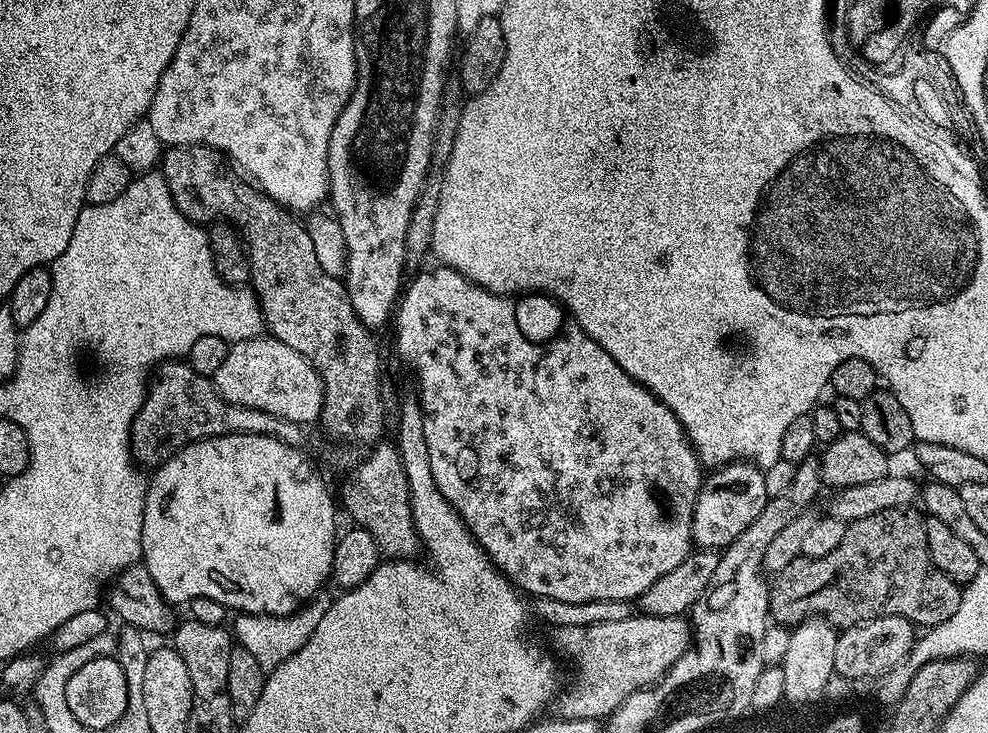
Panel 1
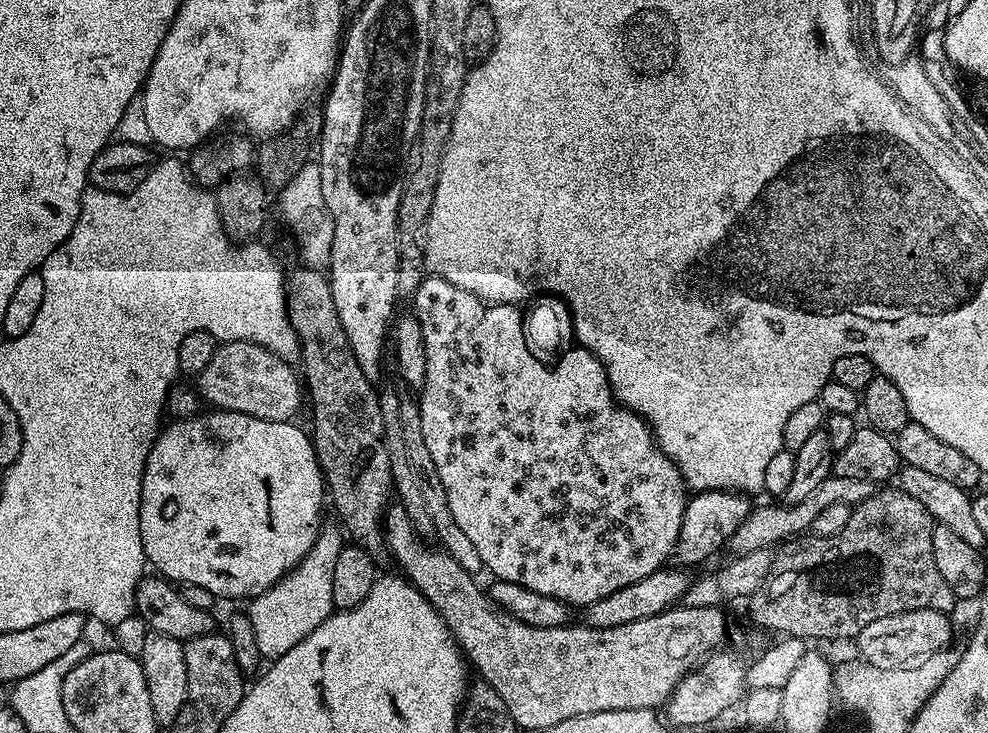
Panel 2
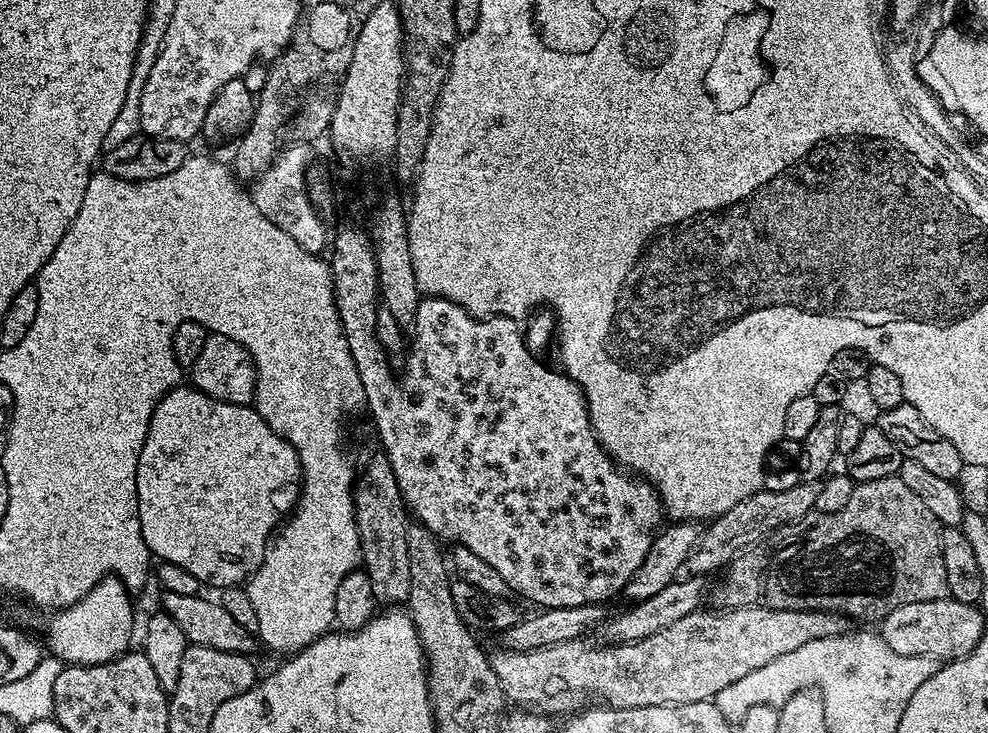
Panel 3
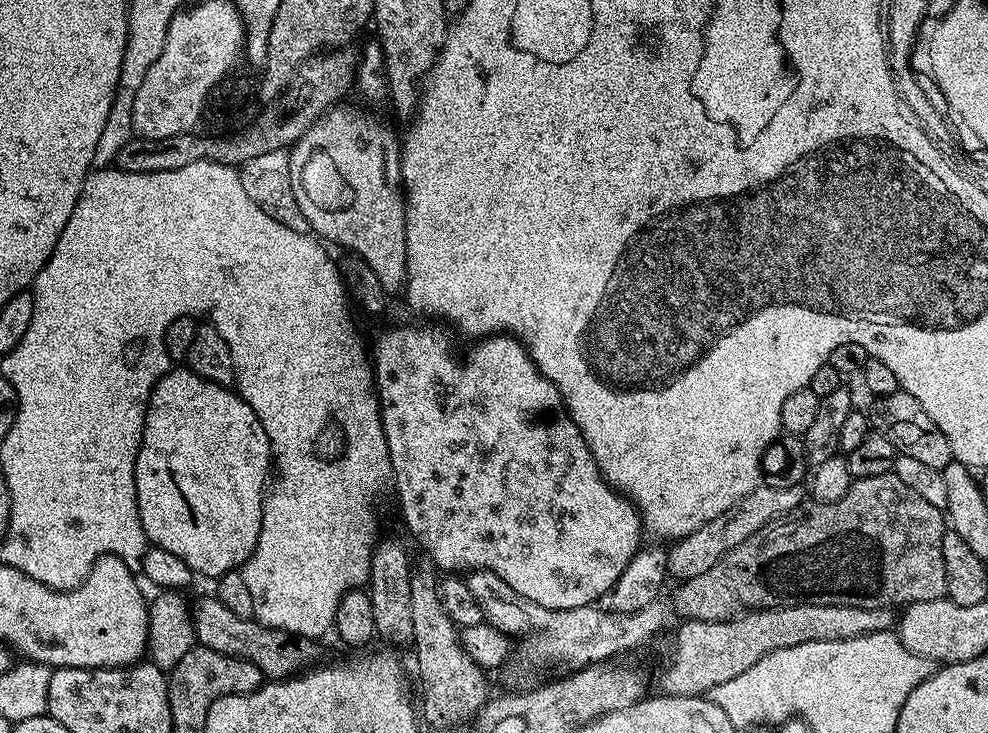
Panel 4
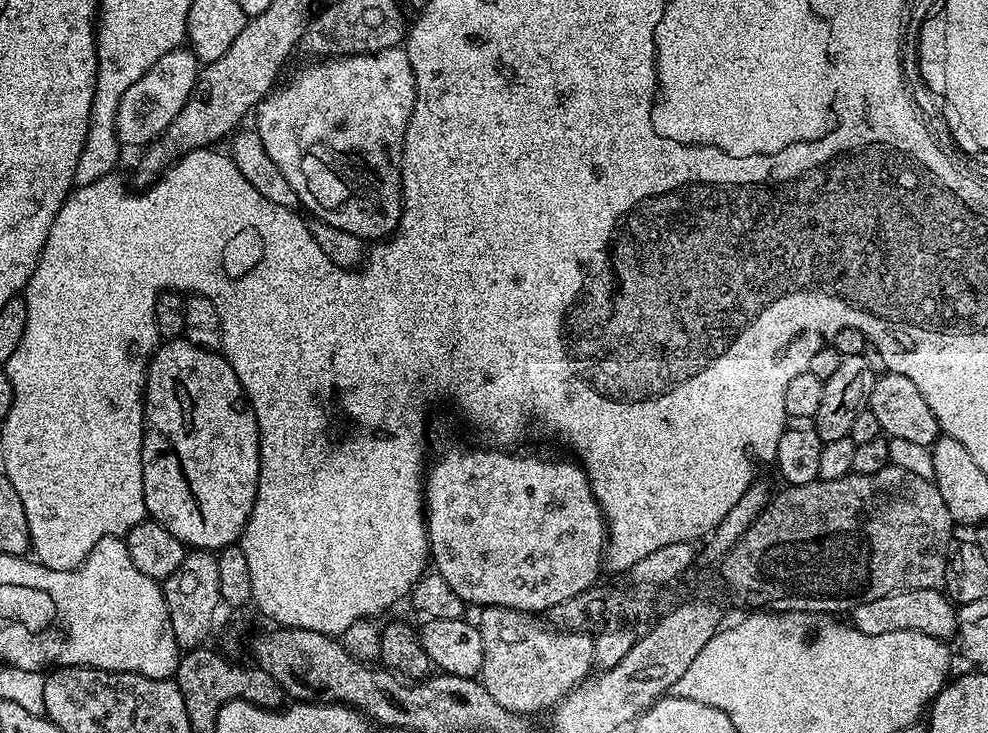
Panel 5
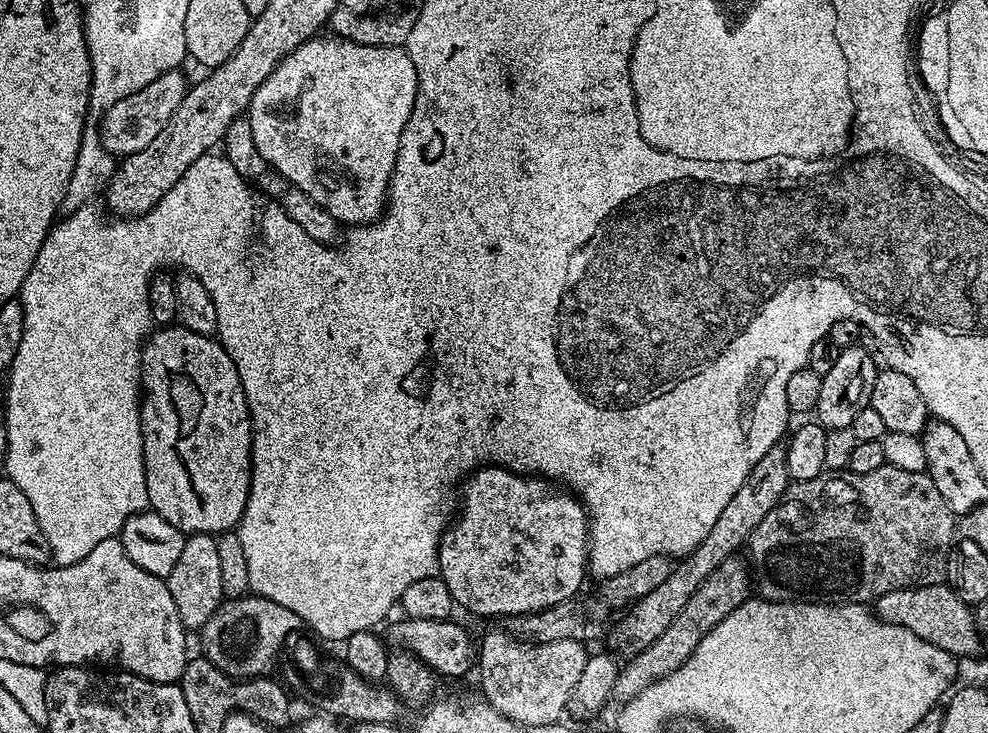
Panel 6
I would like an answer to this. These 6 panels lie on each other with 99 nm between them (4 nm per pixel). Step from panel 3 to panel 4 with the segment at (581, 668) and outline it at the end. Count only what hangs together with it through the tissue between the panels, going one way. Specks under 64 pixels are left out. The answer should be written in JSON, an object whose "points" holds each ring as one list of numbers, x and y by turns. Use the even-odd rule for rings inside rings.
{"points":[[799,604,789,608,775,608,772,616,752,616,744,624,732,628,704,628,704,620,692,620,692,628,679,629,684,636,684,652,676,653,671,691,677,696,696,696,696,688,711,691,714,685,730,681,750,670,774,648,789,648,802,642,838,642,875,632,889,631,898,616,892,608,859,608,858,606,814,606]]}

